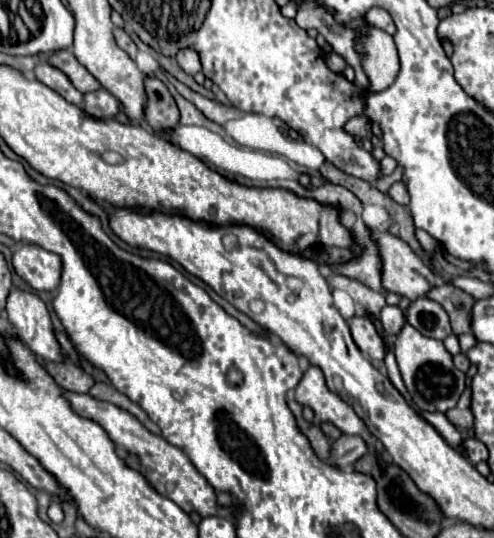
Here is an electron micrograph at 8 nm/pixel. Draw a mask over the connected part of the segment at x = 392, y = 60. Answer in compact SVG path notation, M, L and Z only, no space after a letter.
M358 17L348 23L342 23L342 27L352 29L356 33L354 49L362 57L362 69L370 83L368 89L376 93L388 89L396 81L400 71L400 61L392 35L364 21L366 21L364 17Z

